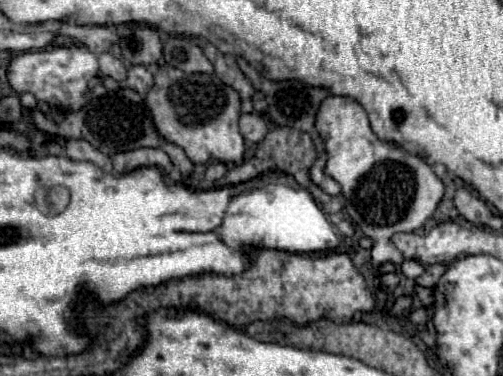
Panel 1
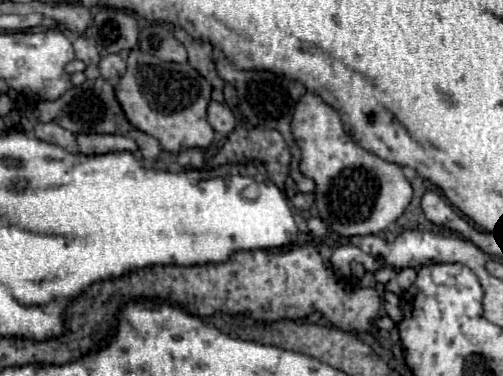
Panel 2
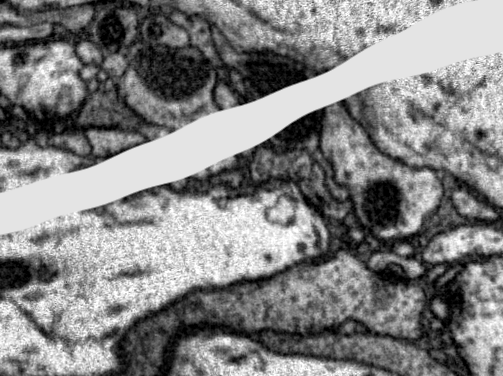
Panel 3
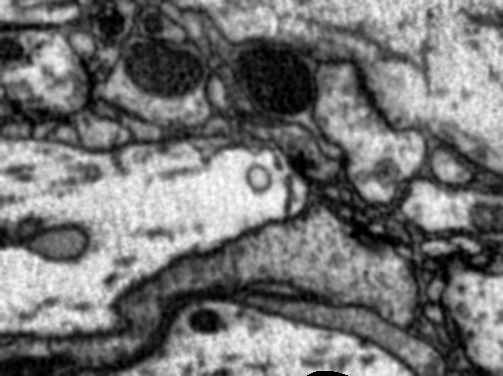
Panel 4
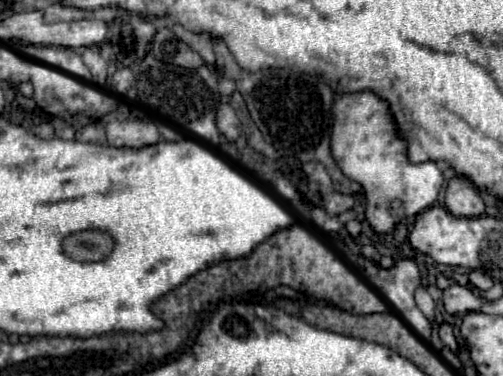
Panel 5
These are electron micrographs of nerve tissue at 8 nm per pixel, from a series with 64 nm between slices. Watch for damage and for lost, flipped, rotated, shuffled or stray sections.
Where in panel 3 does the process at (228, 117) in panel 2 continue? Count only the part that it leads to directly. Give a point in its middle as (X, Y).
(227, 99)

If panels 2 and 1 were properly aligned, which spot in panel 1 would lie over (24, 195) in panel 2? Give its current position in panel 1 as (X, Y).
(57, 211)

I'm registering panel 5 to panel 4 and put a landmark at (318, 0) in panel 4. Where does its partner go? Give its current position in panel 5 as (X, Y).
(338, 30)

